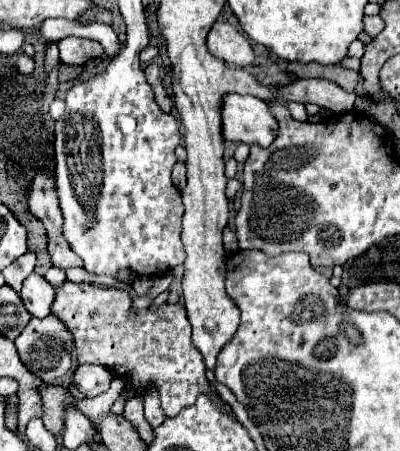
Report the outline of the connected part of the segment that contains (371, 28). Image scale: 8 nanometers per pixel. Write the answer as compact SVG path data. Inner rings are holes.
M365 16L365 32L369 36L377 36L383 30L383 20L379 16Z

